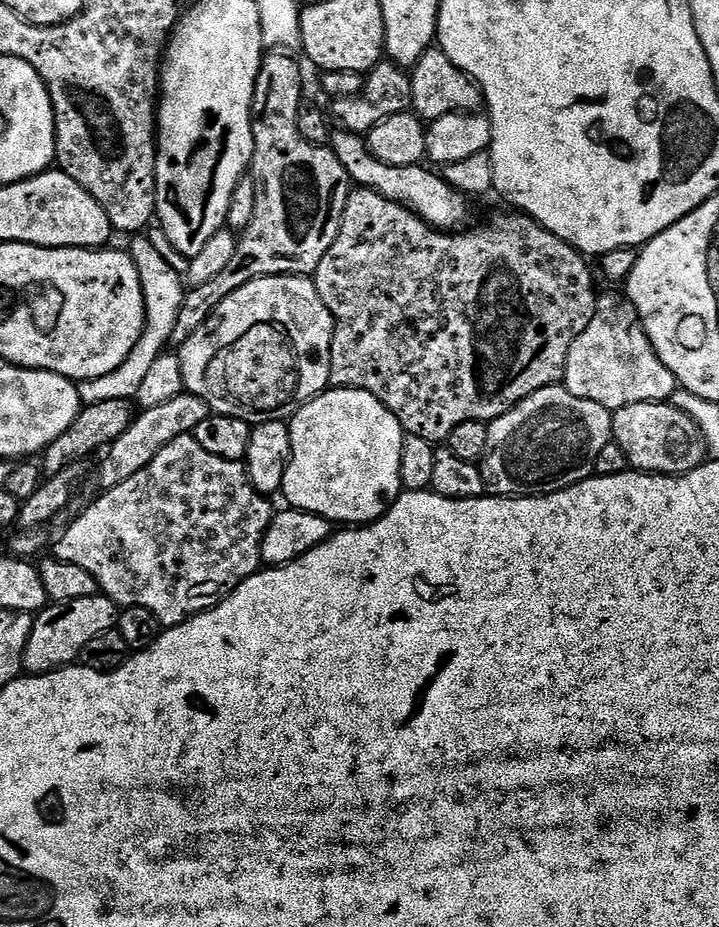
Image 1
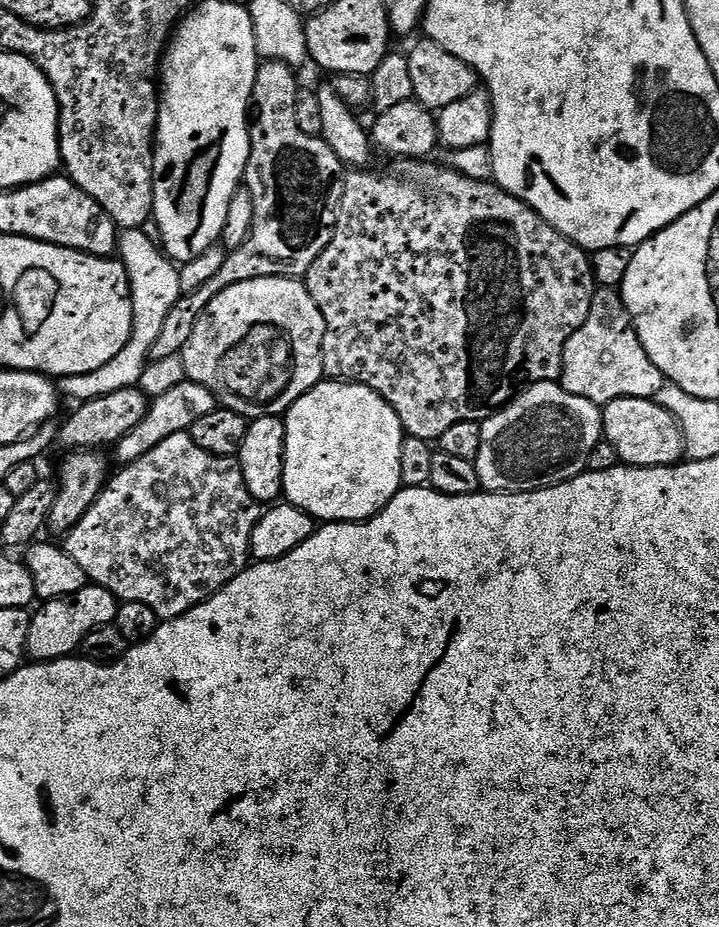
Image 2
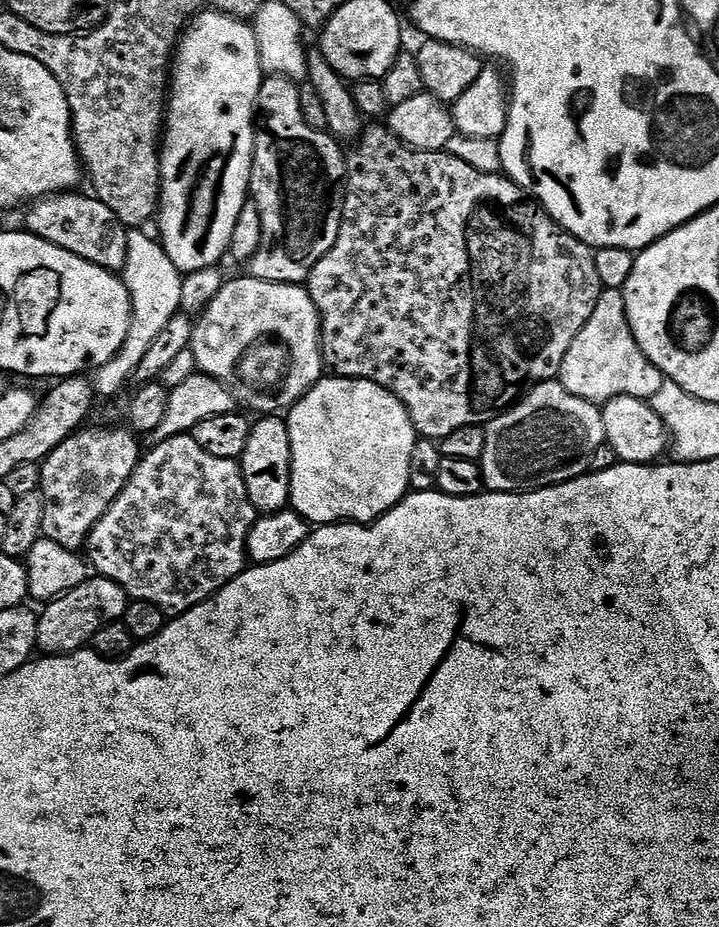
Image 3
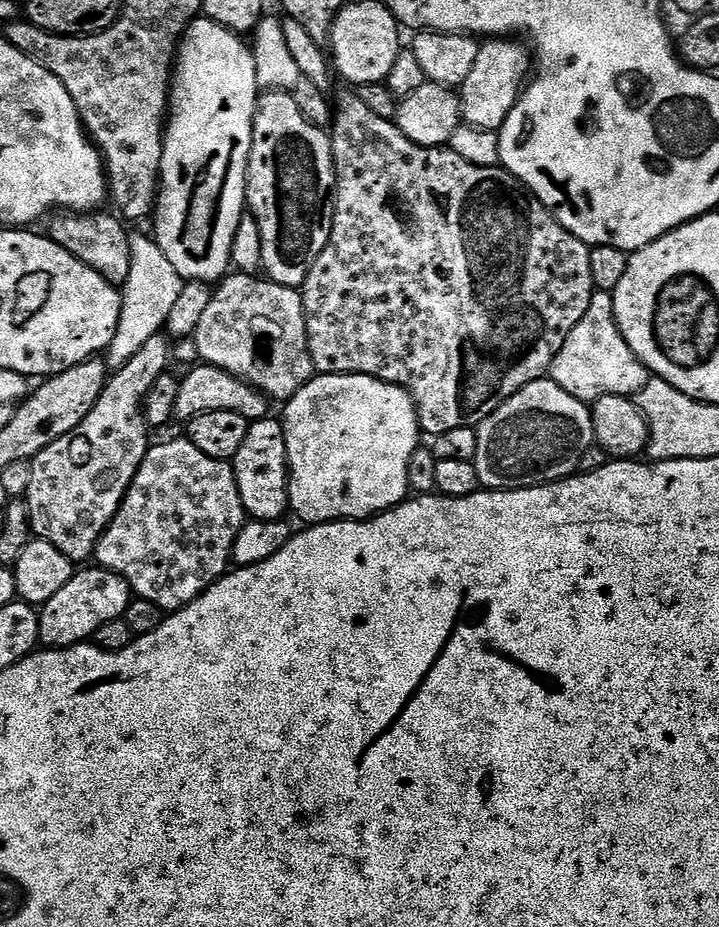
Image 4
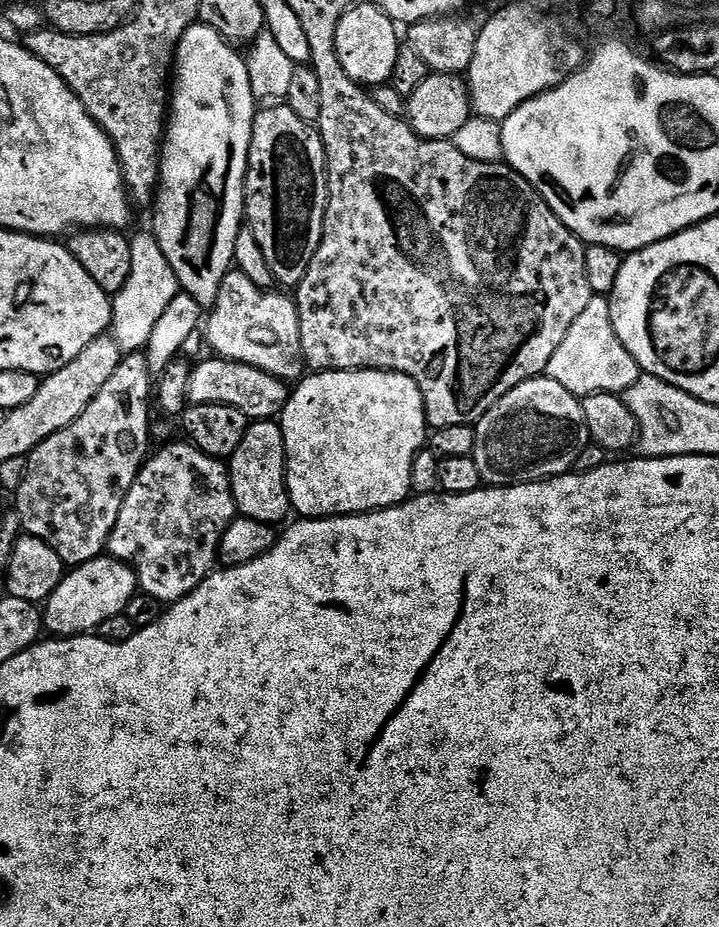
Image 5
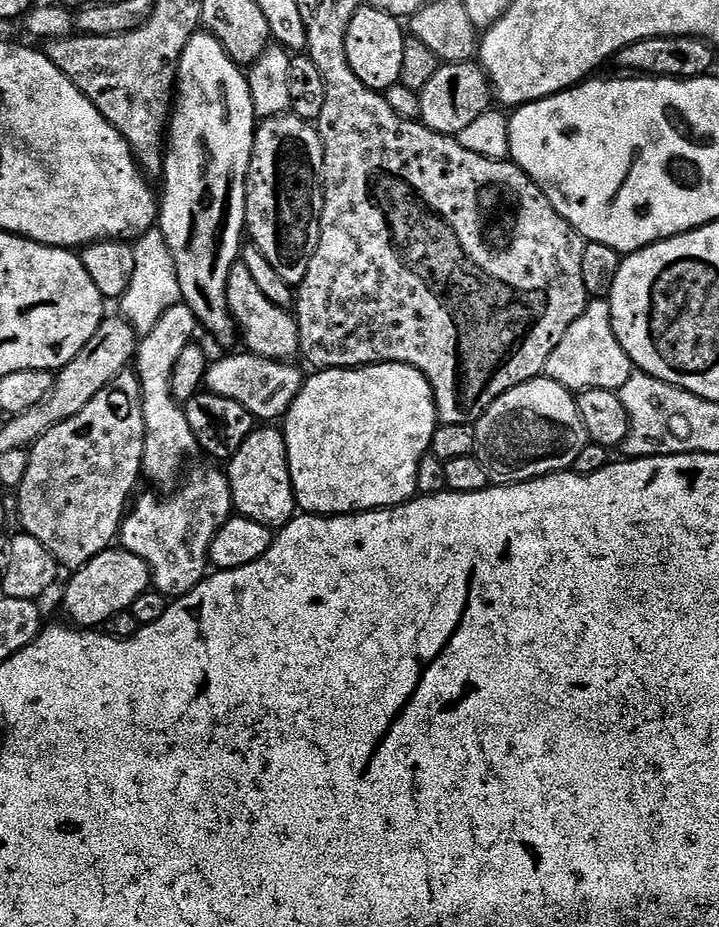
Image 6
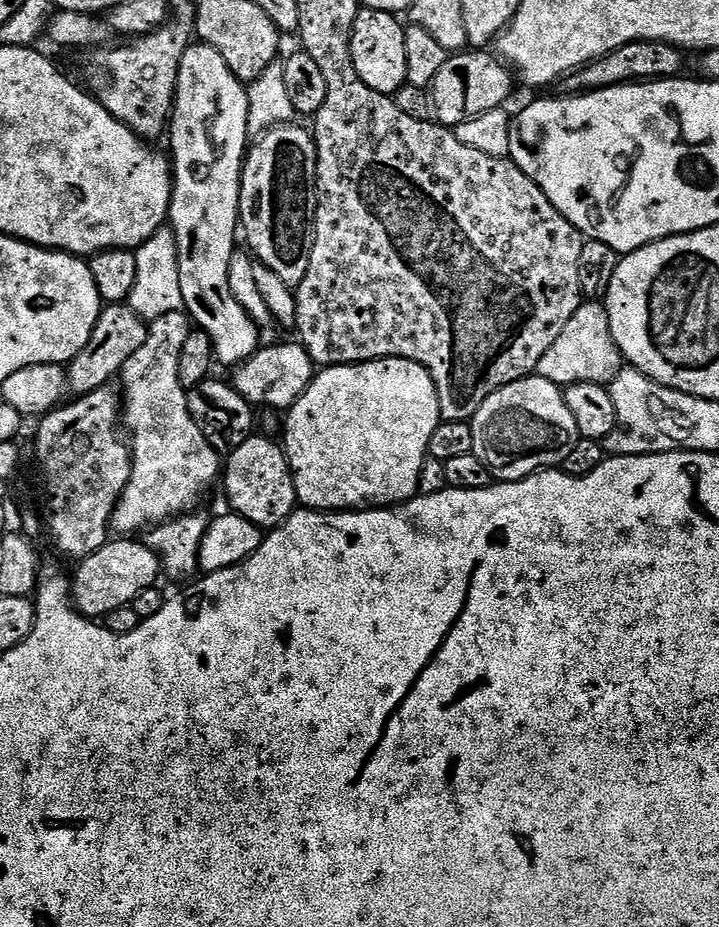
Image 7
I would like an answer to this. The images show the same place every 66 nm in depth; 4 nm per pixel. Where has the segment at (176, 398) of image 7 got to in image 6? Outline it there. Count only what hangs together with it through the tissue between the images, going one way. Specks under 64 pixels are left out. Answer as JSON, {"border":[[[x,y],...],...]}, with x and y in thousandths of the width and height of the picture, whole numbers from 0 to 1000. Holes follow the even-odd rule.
{"border":[[[252,326],[231,334],[225,343],[220,343],[214,356],[203,359],[189,376],[186,400],[195,410],[195,433],[200,443],[197,509],[217,522],[231,522],[239,517],[243,519],[257,504],[256,495],[266,488],[274,487],[270,464],[264,464],[264,455],[259,455],[252,433],[243,431],[236,421],[242,391],[248,391],[248,382],[253,382],[253,378],[259,378],[259,373],[268,370],[271,362],[267,361],[271,358],[275,358],[273,340],[261,328]]]}

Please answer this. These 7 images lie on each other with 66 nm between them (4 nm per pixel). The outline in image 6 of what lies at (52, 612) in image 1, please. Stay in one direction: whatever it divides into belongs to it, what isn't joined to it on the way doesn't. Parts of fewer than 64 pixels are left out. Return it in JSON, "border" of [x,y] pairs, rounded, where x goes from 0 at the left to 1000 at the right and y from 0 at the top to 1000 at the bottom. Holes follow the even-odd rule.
{"border":[[[156,589],[138,597],[95,622],[95,631],[89,634],[89,660],[100,668],[96,670],[113,680],[138,679],[147,667],[153,667],[153,662],[179,659],[186,645],[209,634],[203,608],[166,589]]]}

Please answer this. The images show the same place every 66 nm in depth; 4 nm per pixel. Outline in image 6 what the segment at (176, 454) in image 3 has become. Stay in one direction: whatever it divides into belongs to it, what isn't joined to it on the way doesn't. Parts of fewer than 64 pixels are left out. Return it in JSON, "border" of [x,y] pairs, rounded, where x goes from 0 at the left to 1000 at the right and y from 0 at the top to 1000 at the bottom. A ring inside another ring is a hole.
{"border":[[[264,505],[255,510],[246,531],[235,535],[191,534],[167,564],[166,590],[203,608],[210,633],[229,645],[256,643],[285,625],[292,613],[289,589],[325,552],[316,512],[300,505]]]}

